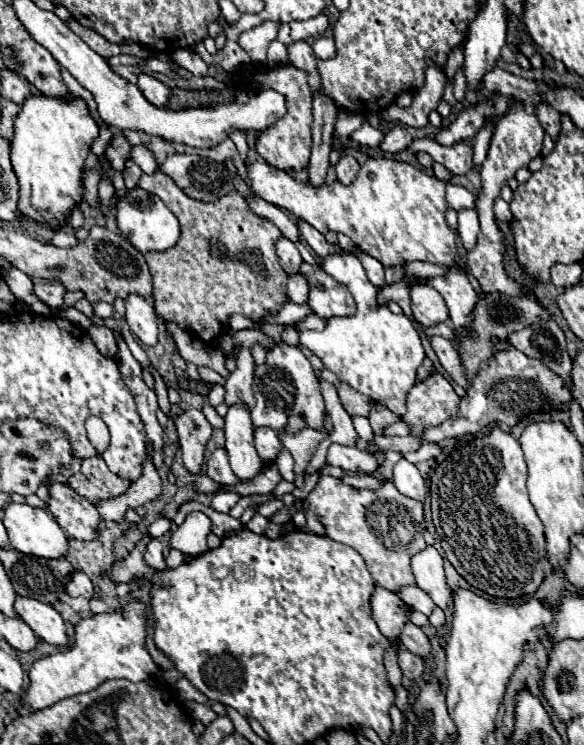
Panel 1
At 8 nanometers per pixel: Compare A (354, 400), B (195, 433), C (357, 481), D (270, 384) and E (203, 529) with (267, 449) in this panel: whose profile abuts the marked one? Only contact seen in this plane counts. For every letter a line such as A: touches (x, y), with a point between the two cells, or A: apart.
A: apart
B: apart
C: apart
D: touches (267, 427)
E: apart

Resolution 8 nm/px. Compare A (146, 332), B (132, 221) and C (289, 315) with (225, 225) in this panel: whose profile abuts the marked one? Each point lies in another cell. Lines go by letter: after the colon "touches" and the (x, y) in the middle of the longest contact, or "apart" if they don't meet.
A: touches (154, 309)
B: touches (171, 211)
C: touches (274, 314)

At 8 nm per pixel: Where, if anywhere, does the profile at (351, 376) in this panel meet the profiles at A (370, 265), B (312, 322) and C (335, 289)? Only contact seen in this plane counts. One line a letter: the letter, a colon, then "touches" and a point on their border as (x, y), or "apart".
A: touches (365, 271)
B: touches (314, 329)
C: touches (347, 289)

